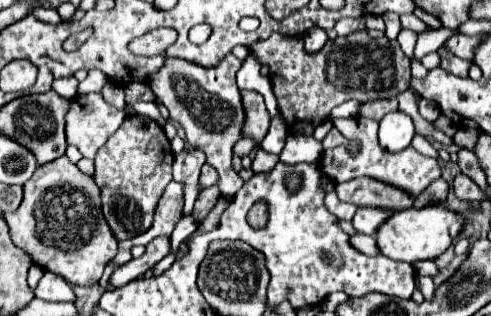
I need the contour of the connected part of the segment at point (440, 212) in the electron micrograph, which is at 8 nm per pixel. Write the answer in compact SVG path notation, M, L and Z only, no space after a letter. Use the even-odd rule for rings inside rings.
M428 205L424 209L410 207L410 209L394 213L390 219L386 219L378 227L376 243L378 243L380 253L394 261L416 263L422 259L436 259L452 245L454 237L460 233L462 225L464 225L462 217L442 205Z

